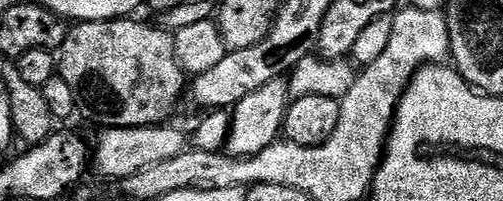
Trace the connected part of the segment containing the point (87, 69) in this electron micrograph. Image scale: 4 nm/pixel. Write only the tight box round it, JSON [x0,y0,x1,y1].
[56,17,187,127]

